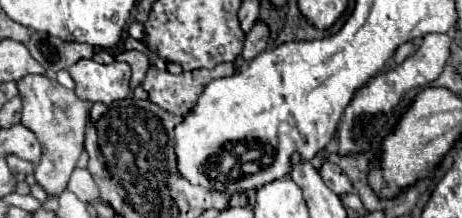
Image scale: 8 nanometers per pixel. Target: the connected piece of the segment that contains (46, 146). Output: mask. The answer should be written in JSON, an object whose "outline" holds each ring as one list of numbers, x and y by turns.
{"outline":[[29,74,21,78,17,86,23,98,21,124,35,132,43,148,41,162,35,166,35,180,47,192,47,196,59,196,65,190,69,176,77,166,77,158,83,152,85,124,93,104,79,100,73,90,63,88,55,80,49,80,47,76,39,76,39,74]]}

